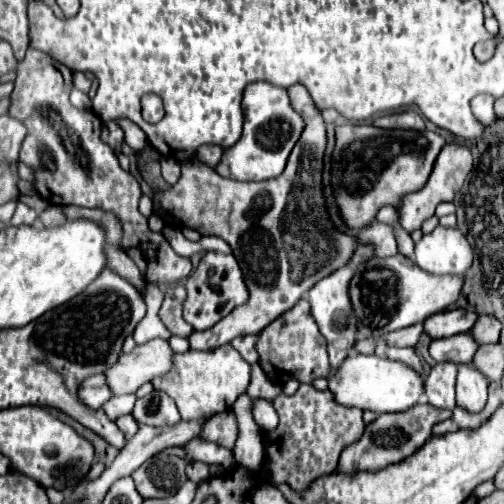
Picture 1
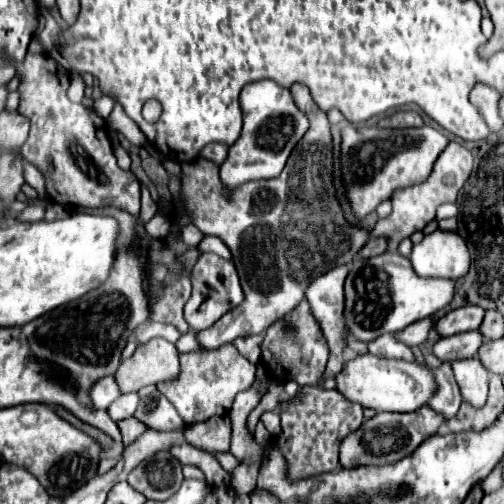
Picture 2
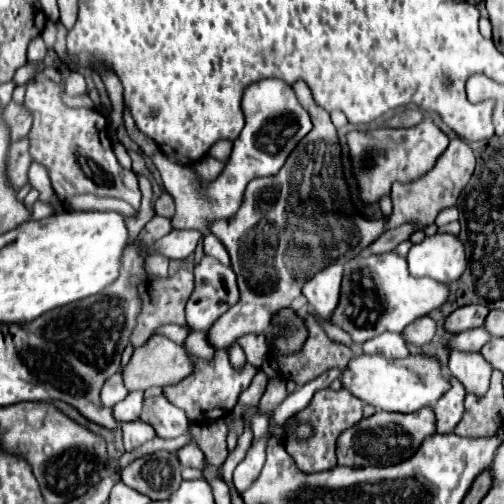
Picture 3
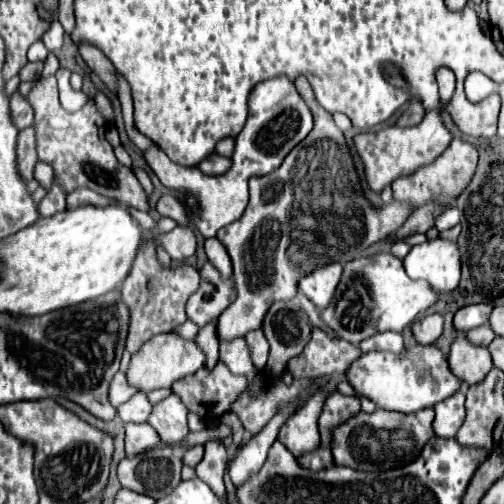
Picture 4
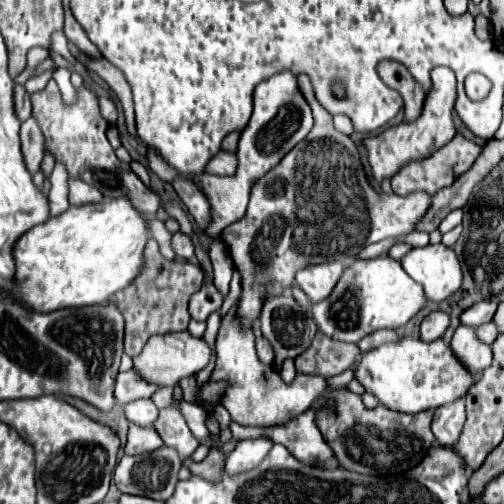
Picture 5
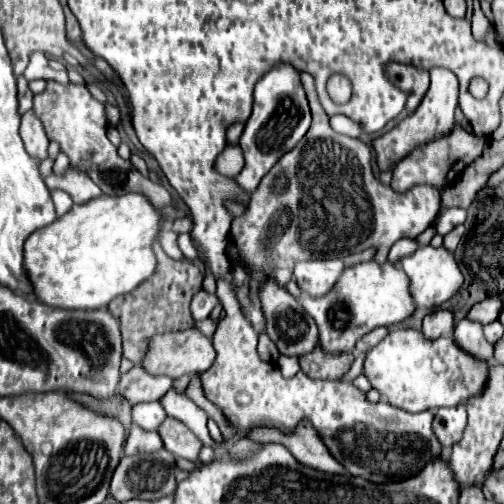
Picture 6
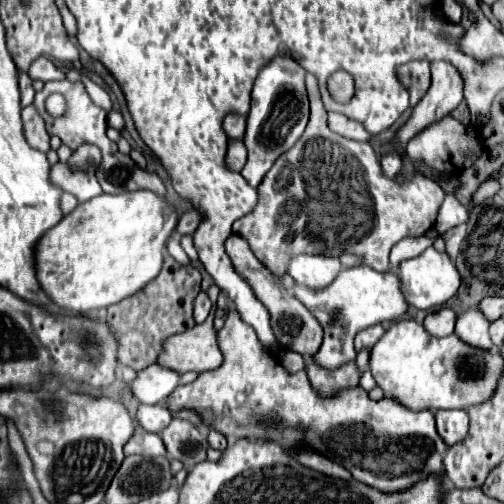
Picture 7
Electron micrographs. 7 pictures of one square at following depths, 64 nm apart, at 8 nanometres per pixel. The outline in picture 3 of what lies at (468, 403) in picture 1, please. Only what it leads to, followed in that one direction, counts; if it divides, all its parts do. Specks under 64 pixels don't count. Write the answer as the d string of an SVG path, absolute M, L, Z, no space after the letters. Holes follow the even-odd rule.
M452 350L448 370L454 378L458 378L466 392L484 394L488 390L488 380L492 374L492 366L480 352L462 352Z

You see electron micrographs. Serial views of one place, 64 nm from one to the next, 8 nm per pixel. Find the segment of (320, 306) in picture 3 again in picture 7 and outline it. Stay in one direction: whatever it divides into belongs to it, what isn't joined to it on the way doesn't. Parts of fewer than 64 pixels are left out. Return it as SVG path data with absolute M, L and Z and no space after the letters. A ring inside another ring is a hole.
M300 254L294 256L288 264L288 274L308 288L324 288L328 286L336 274L342 270L342 264L338 258L328 256L310 256Z

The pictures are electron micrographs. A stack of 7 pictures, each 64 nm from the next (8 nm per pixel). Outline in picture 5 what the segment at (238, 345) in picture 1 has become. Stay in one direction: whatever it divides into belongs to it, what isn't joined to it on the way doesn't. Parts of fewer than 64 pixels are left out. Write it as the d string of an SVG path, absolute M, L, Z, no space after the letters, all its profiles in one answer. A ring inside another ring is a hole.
M254 332L254 334L256 334L256 352L258 352L260 360L262 360L264 364L272 364L272 360L274 360L274 350L272 350L270 342L264 338L262 332Z

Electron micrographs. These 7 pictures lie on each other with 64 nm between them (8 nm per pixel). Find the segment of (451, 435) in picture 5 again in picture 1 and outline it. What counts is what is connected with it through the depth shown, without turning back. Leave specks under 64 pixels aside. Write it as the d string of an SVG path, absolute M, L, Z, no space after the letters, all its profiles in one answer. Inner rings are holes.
M454 362L436 364L426 378L428 404L442 410L454 410L456 408L454 384L456 384L456 364Z

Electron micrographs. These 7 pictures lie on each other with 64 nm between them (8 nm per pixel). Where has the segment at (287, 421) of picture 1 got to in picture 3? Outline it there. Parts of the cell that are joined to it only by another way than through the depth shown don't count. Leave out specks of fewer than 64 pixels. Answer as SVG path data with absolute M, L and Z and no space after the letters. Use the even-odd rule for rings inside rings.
M330 388L316 392L316 396L312 398L312 404L304 410L298 412L298 416L304 416L304 420L312 420L312 428L316 432L316 436L312 436L312 440L308 440L308 444L296 444L296 440L286 440L286 450L288 454L294 458L296 466L304 472L320 472L320 470L328 470L336 466L336 438L342 432L342 428L350 428L350 424L356 424L362 418L362 400L358 400L356 396L352 396L348 390L340 390L334 392Z

